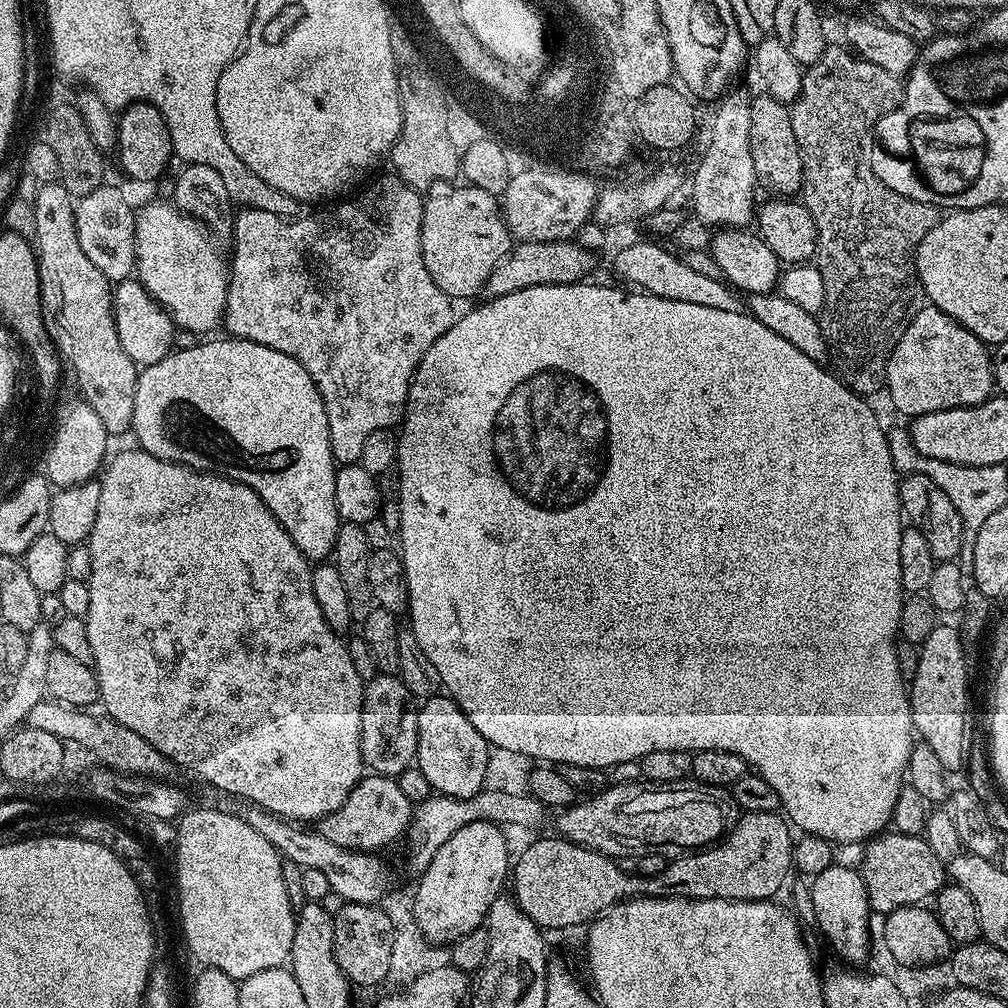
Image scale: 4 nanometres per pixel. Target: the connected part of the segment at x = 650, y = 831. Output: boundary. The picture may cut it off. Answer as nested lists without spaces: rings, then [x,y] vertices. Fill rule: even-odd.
[[[644,782],[639,783],[640,784],[616,784],[613,786],[613,788],[611,788],[611,786],[605,787],[603,790],[589,795],[587,797],[589,800],[581,799],[579,802],[573,804],[571,808],[563,809],[563,811],[557,815],[560,816],[556,820],[556,828],[558,831],[560,831],[557,833],[559,833],[563,839],[574,842],[578,846],[589,848],[595,852],[602,853],[604,856],[610,856],[613,858],[619,858],[622,856],[634,856],[639,858],[641,856],[645,856],[646,854],[662,854],[663,856],[669,858],[675,858],[677,856],[687,856],[689,852],[703,850],[723,840],[724,837],[727,836],[728,831],[730,831],[737,822],[738,809],[732,799],[731,791],[729,791],[727,788],[708,788],[705,790],[700,786],[692,786],[696,788],[684,788],[688,786],[649,786]]]

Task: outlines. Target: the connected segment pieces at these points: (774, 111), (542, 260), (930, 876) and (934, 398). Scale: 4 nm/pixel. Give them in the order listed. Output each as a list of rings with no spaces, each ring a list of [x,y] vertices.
[[[760,94],[751,101],[752,117],[750,118],[750,153],[753,159],[757,181],[769,188],[769,193],[780,198],[792,198],[801,191],[804,182],[802,154],[798,138],[794,138],[792,114],[785,103],[774,97]]]
[[[571,239],[560,241],[528,241],[517,243],[504,257],[504,261],[490,274],[483,295],[505,296],[514,290],[526,290],[530,286],[547,284],[578,284],[589,279],[596,268],[597,253],[573,242]]]
[[[885,830],[879,836],[873,836],[863,848],[864,861],[858,864],[858,871],[866,882],[868,906],[873,913],[887,914],[899,908],[923,905],[931,901],[946,883],[944,864],[938,854],[930,850],[923,835]]]
[[[925,306],[912,319],[910,326],[906,326],[902,338],[898,338],[898,346],[894,346],[890,354],[886,396],[892,399],[893,406],[902,415],[908,416],[907,418],[936,411],[948,411],[951,408],[973,407],[993,395],[992,362],[993,357],[984,341],[970,334],[970,330],[966,330],[957,320],[950,318],[942,310]]]

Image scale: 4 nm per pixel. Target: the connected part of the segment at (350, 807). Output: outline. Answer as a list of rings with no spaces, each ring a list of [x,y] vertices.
[[[368,774],[356,784],[338,810],[318,821],[318,830],[322,838],[330,838],[334,846],[380,854],[383,848],[405,839],[413,815],[414,803],[402,794],[402,787],[396,778]]]

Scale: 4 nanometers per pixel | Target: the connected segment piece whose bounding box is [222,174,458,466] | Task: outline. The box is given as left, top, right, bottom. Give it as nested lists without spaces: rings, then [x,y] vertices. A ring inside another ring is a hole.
[[[389,174],[381,180],[376,180],[372,184],[372,188],[365,190],[361,196],[356,196],[353,200],[348,200],[345,204],[340,204],[336,208],[336,212],[328,212],[325,216],[311,216],[305,214],[298,217],[279,216],[278,214],[269,214],[266,210],[254,210],[253,208],[240,208],[235,213],[232,221],[232,230],[230,233],[230,241],[232,240],[232,256],[230,252],[230,281],[228,283],[228,298],[224,307],[224,318],[222,328],[229,337],[237,340],[249,340],[250,342],[258,342],[262,346],[270,346],[270,350],[282,350],[282,354],[290,354],[290,358],[294,358],[298,362],[302,362],[302,366],[306,370],[306,374],[310,374],[310,378],[314,378],[314,382],[318,386],[318,390],[322,394],[322,402],[326,406],[326,422],[330,426],[330,446],[332,447],[332,456],[337,465],[354,464],[360,460],[362,450],[365,449],[365,443],[370,434],[377,433],[384,429],[395,429],[397,425],[404,419],[404,409],[408,403],[408,386],[412,383],[412,376],[416,372],[416,368],[422,362],[422,358],[426,354],[426,350],[430,350],[430,346],[434,346],[434,342],[438,342],[438,338],[442,338],[442,334],[446,334],[446,330],[450,330],[450,326],[456,323],[458,312],[455,312],[454,301],[451,296],[444,293],[438,286],[438,282],[434,282],[434,278],[430,278],[430,270],[426,270],[426,262],[422,258],[422,214],[424,213],[424,196],[415,188],[411,188],[404,180],[397,178],[395,175]]]

